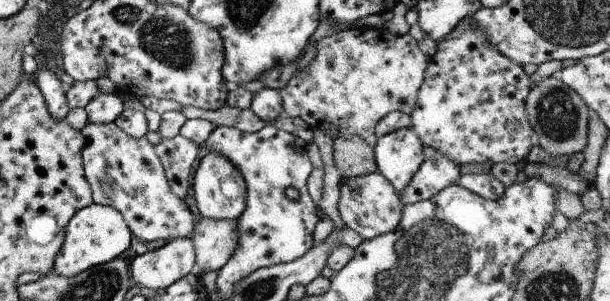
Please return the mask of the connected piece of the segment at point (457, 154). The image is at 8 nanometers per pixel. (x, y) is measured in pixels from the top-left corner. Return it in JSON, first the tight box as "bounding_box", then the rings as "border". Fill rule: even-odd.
{"bounding_box":[410,16,536,166],"border":[[[467,16],[467,18],[463,18],[463,20],[453,28],[453,32],[449,32],[448,36],[445,36],[444,39],[438,42],[437,53],[429,58],[423,86],[419,88],[417,106],[415,106],[413,114],[410,115],[412,121],[411,130],[417,134],[422,144],[431,146],[431,148],[434,148],[437,152],[449,156],[449,158],[451,158],[453,162],[457,162],[457,164],[475,163],[480,166],[483,162],[491,162],[493,165],[501,162],[515,165],[519,164],[519,162],[527,163],[527,154],[531,152],[531,148],[533,148],[536,142],[533,128],[531,124],[529,124],[527,112],[525,112],[525,98],[533,87],[529,77],[530,76],[525,73],[525,70],[523,70],[523,67],[519,66],[519,64],[515,64],[515,62],[511,62],[507,56],[501,56],[501,54],[489,44],[487,36],[483,36],[483,32],[477,32],[477,30],[471,26],[471,17]]]}

